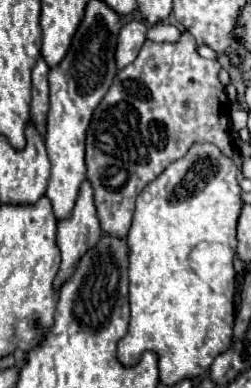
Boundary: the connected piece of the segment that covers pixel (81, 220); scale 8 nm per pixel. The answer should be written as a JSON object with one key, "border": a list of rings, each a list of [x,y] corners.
{"border":[[[83,181],[79,189],[79,197],[75,201],[75,207],[67,219],[61,219],[57,223],[57,243],[61,249],[61,269],[55,277],[55,289],[61,287],[61,283],[71,275],[75,269],[75,263],[81,259],[81,255],[99,239],[101,225],[97,217],[95,197],[91,181]]]}

